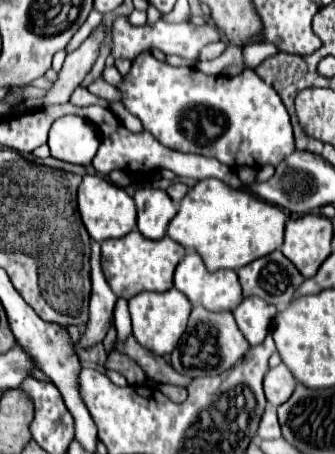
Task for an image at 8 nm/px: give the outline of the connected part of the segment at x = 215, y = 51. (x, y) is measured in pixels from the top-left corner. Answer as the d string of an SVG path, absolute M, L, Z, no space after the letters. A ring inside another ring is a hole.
M212 43L212 45L208 45L208 47L204 47L202 49L202 53L200 53L200 61L208 61L208 59L216 59L216 57L220 57L222 53L224 53L224 49L226 49L228 45L226 43Z

